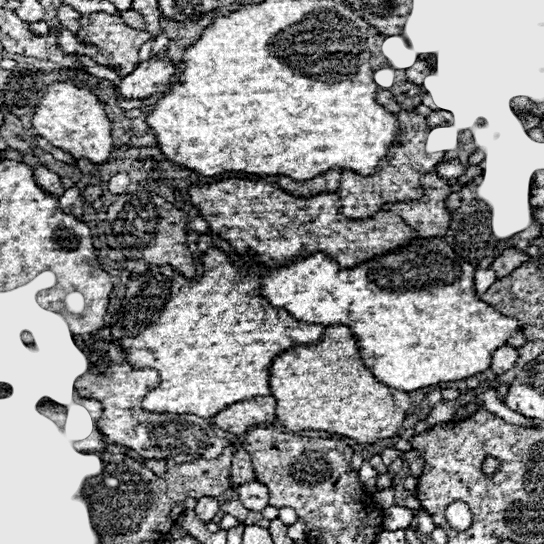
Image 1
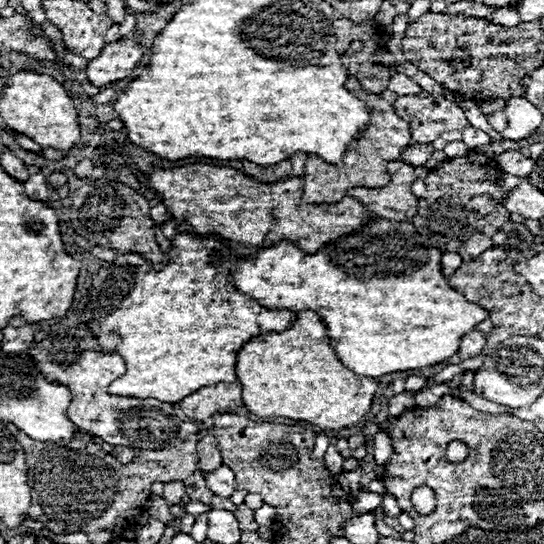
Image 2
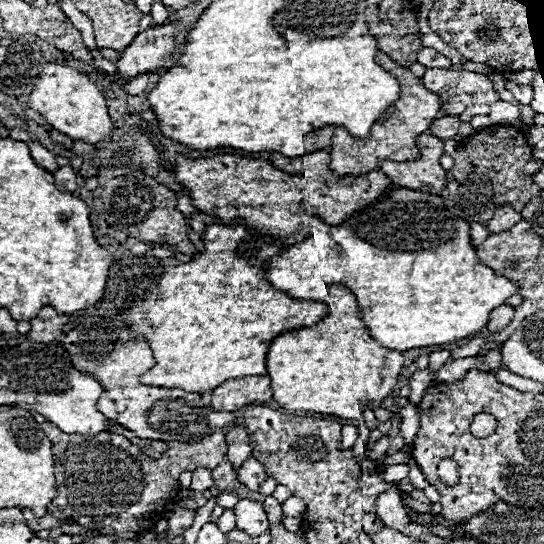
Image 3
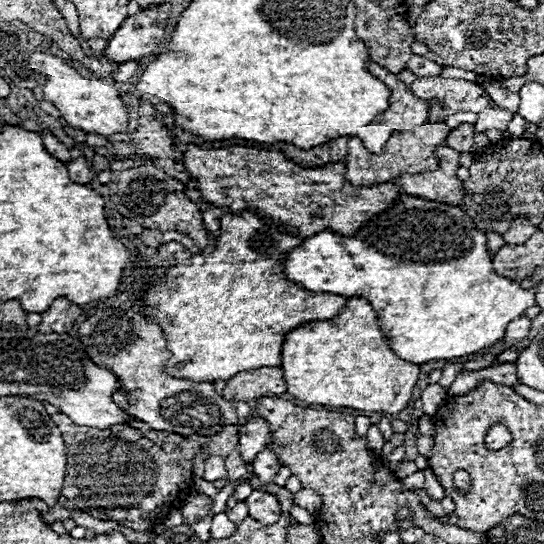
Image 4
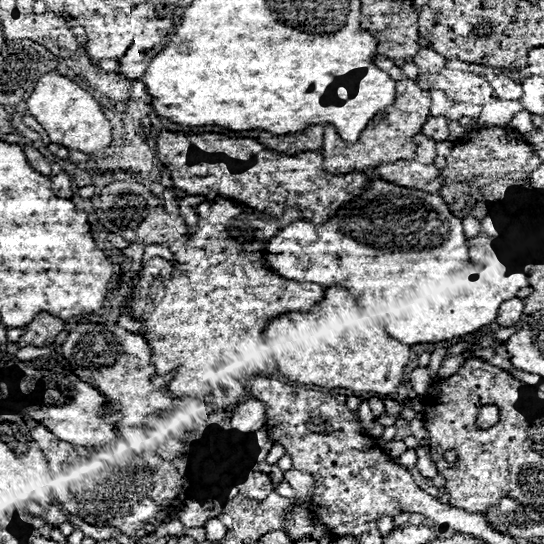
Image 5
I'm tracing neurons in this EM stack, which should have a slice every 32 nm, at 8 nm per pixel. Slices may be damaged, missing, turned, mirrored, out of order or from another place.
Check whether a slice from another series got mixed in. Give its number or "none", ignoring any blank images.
none

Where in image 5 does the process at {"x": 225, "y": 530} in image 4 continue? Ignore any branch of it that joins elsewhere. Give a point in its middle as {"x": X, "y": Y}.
{"x": 215, "y": 528}

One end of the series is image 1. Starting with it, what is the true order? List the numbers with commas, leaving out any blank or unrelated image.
1, 2, 3, 4, 5

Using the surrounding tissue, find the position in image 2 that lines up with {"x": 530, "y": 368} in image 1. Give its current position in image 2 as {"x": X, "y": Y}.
{"x": 496, "y": 353}

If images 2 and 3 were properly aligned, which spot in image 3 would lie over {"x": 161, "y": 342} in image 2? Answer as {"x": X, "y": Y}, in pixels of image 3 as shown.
{"x": 189, "y": 334}

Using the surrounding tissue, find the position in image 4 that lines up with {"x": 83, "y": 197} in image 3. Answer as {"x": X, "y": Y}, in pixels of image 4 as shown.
{"x": 96, "y": 189}

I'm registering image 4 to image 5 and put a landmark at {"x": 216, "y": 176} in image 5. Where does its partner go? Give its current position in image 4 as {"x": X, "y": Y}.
{"x": 241, "y": 187}

